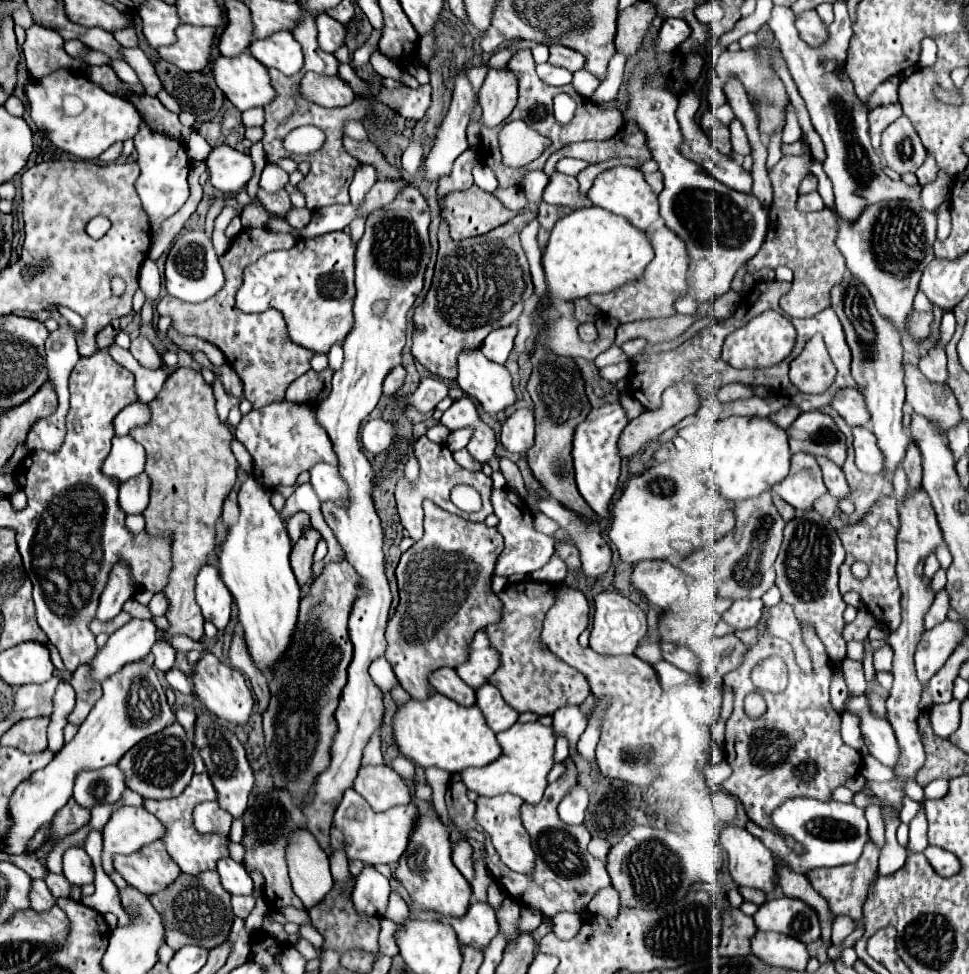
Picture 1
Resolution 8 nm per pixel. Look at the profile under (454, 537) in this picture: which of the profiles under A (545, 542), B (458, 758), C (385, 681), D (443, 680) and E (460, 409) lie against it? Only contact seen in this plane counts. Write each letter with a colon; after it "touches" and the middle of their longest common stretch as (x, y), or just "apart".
A: touches (503, 548)
B: touches (423, 699)
C: touches (392, 669)
D: touches (434, 671)
E: apart

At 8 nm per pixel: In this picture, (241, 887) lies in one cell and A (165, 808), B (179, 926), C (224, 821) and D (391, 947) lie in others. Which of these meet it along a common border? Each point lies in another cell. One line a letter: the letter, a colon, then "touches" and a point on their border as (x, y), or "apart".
A: touches (219, 860)
B: touches (221, 883)
C: apart
D: apart

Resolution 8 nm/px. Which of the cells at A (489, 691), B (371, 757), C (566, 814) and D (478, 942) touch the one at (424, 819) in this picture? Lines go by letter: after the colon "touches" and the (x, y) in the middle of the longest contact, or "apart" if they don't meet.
A: apart
B: apart
C: apart
D: touches (462, 915)

